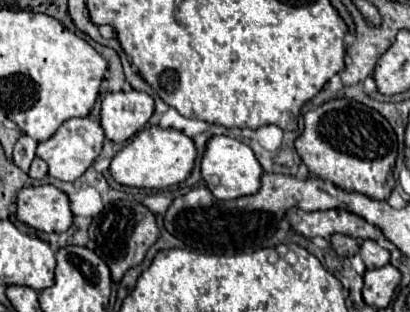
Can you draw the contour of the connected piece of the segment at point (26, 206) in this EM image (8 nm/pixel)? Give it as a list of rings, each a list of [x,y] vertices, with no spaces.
[[[29,186],[17,194],[17,220],[41,232],[65,232],[73,224],[69,198],[55,186]]]

